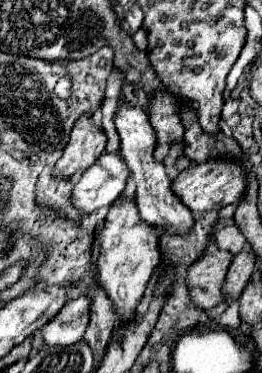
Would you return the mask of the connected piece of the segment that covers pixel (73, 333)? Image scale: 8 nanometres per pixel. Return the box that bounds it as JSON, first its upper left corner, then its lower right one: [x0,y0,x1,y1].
[42,295,90,347]

